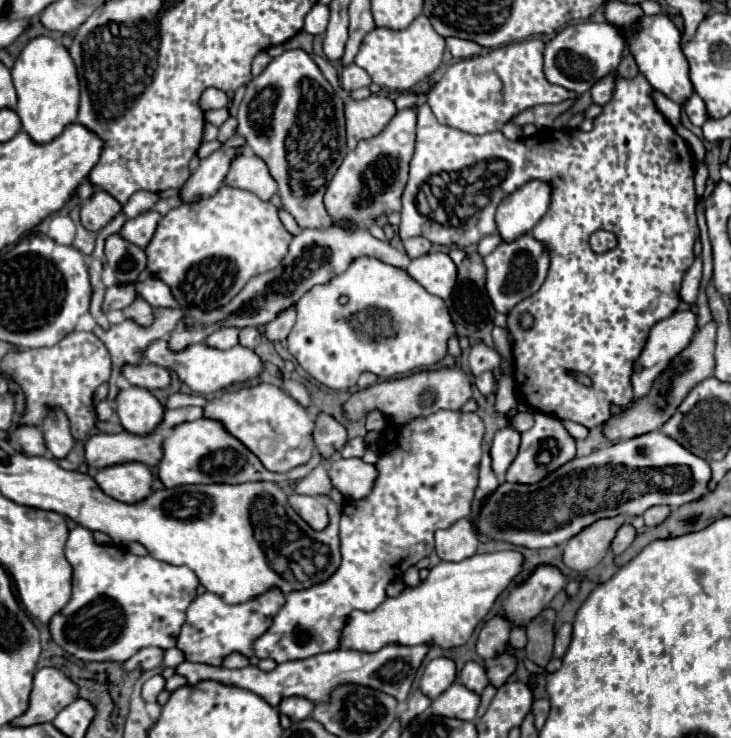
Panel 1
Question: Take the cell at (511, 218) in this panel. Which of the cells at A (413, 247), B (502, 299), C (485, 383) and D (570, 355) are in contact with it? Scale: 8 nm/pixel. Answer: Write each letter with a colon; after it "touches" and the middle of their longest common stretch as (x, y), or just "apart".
A: apart
B: touches (516, 238)
C: apart
D: touches (518, 188)

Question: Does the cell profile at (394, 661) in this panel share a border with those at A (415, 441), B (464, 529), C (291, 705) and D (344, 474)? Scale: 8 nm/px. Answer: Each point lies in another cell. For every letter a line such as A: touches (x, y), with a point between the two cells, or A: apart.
A: touches (308, 656)
B: apart
C: touches (297, 696)
D: apart

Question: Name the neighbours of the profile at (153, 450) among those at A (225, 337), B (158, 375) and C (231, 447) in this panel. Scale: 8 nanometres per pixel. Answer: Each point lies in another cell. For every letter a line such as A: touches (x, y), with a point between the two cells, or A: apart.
A: apart
B: apart
C: touches (162, 452)

